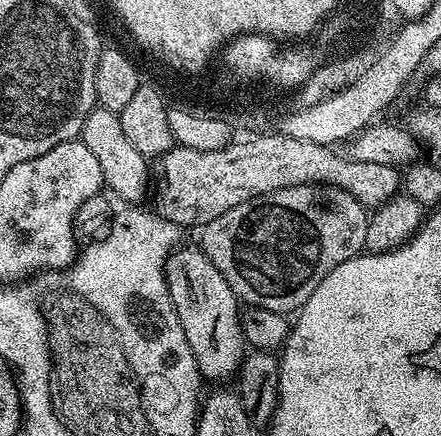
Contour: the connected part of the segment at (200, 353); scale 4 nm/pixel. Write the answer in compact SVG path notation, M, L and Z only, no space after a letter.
M180 246L170 254L165 266L166 283L177 319L184 330L203 379L222 380L235 375L246 354L242 334L240 303L231 286L201 247Z

